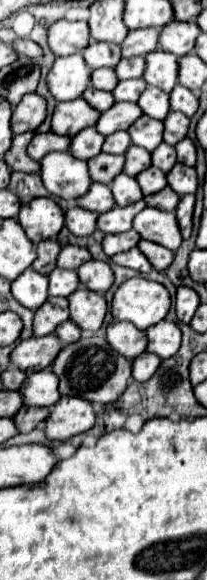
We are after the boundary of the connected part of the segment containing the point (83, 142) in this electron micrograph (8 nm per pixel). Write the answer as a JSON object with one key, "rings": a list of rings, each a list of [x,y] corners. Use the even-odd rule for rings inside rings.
{"rings":[[[85,128],[85,130],[81,130],[79,134],[75,134],[71,138],[69,152],[79,160],[89,160],[89,158],[93,158],[101,152],[103,140],[105,138],[101,134],[97,134],[95,128]]]}

